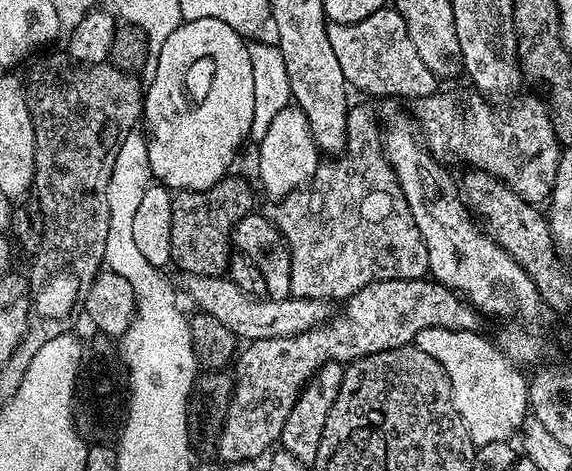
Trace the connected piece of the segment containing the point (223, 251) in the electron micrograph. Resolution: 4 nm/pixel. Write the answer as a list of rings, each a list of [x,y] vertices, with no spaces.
[[[225,175],[218,183],[208,189],[182,189],[172,198],[170,211],[170,251],[171,264],[177,265],[184,275],[202,275],[218,277],[229,272],[228,252],[233,252],[232,232],[246,214],[253,212],[250,181],[235,175]]]

